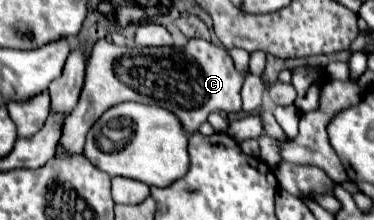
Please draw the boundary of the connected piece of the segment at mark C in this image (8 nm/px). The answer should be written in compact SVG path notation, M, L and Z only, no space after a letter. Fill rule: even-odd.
M97 40L91 48L85 68L85 84L79 104L65 118L65 130L61 144L71 152L83 152L85 136L89 128L107 112L113 104L135 100L145 104L165 106L181 120L183 128L193 134L211 112L237 112L241 110L241 84L243 76L235 70L233 60L223 46L215 46L205 40L189 40L185 50L167 48L127 48L115 46L107 40Z

